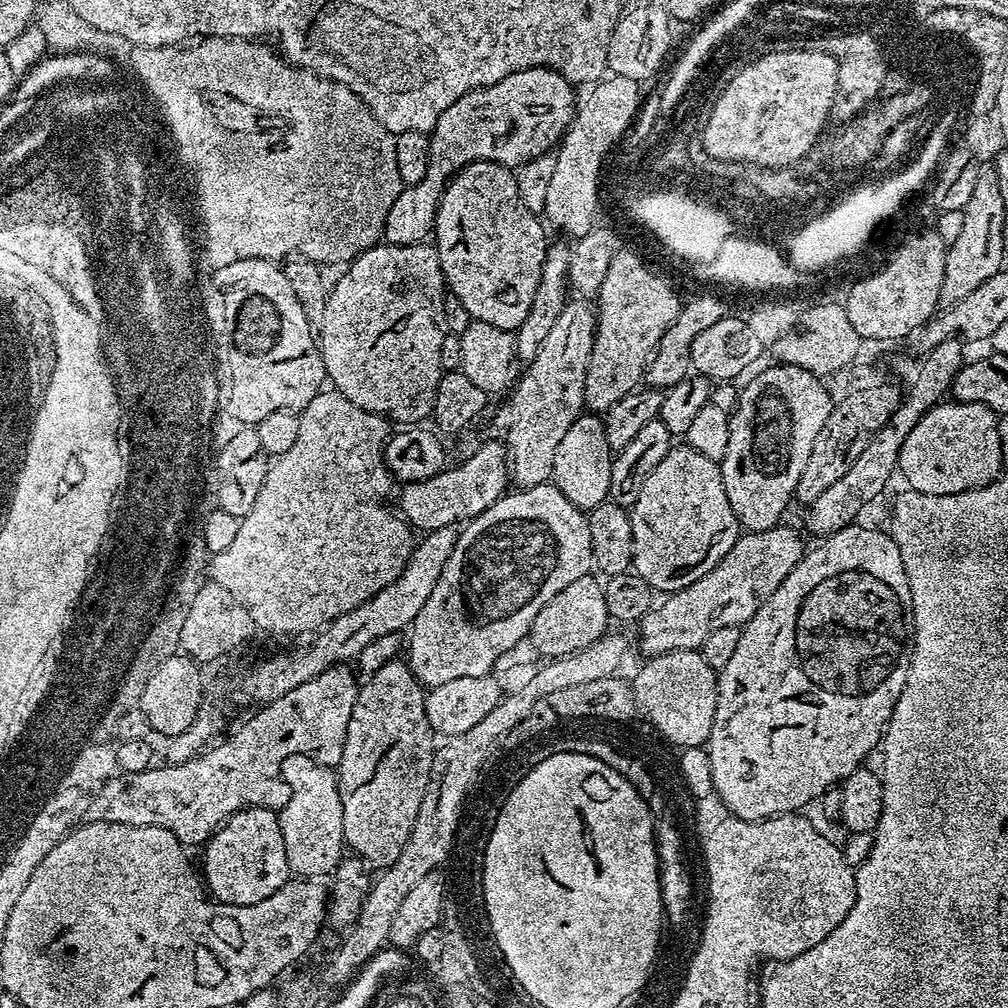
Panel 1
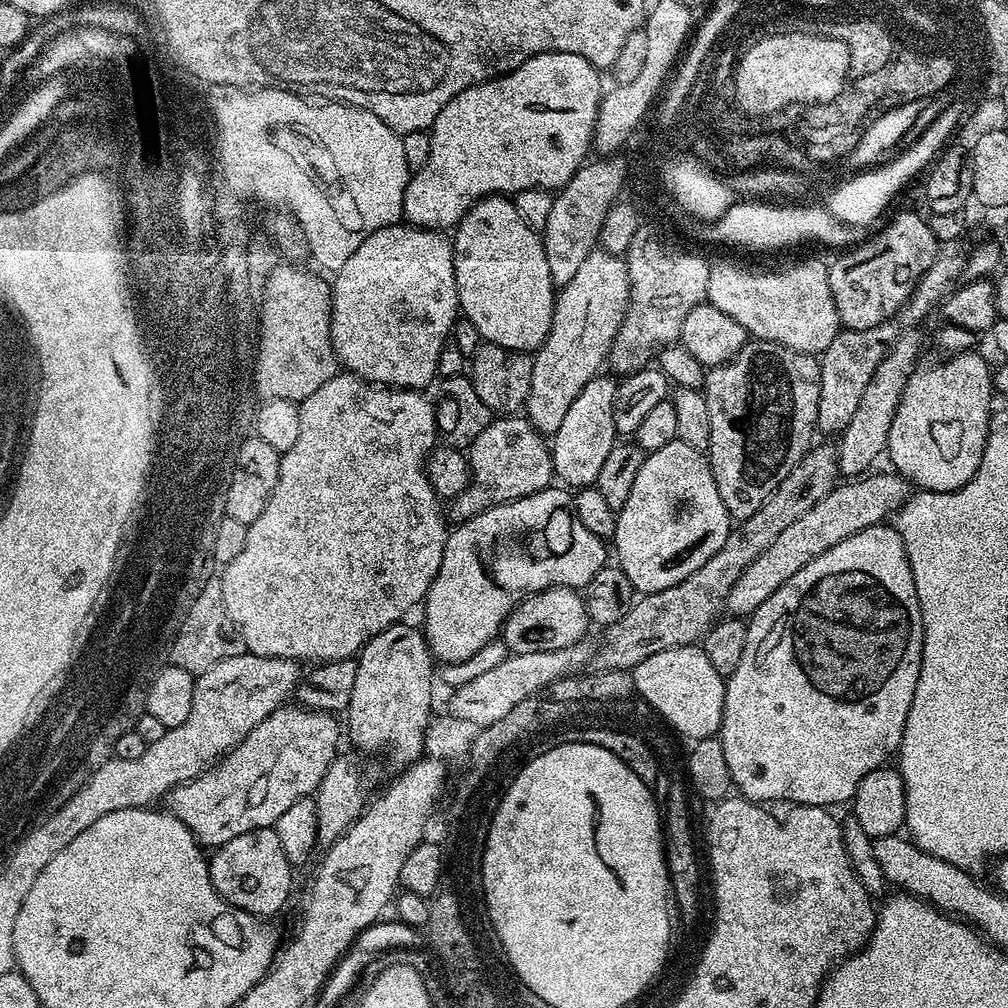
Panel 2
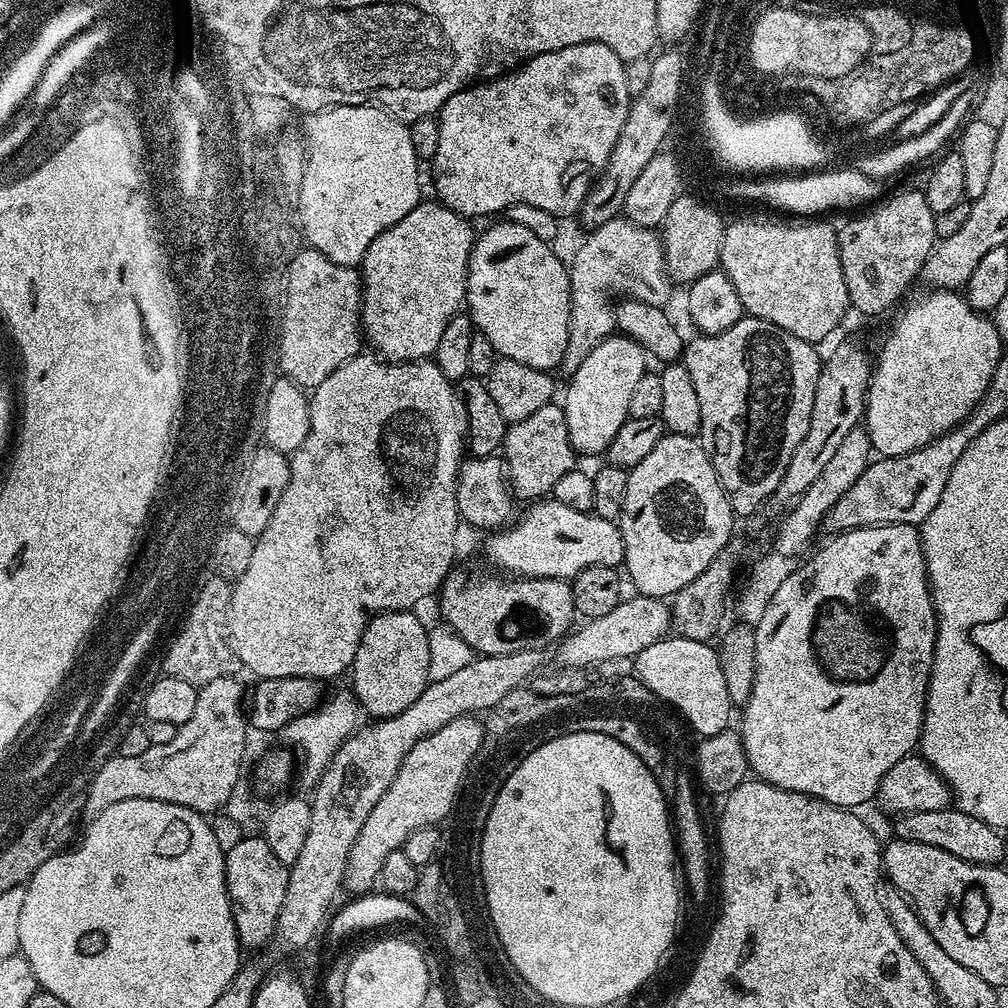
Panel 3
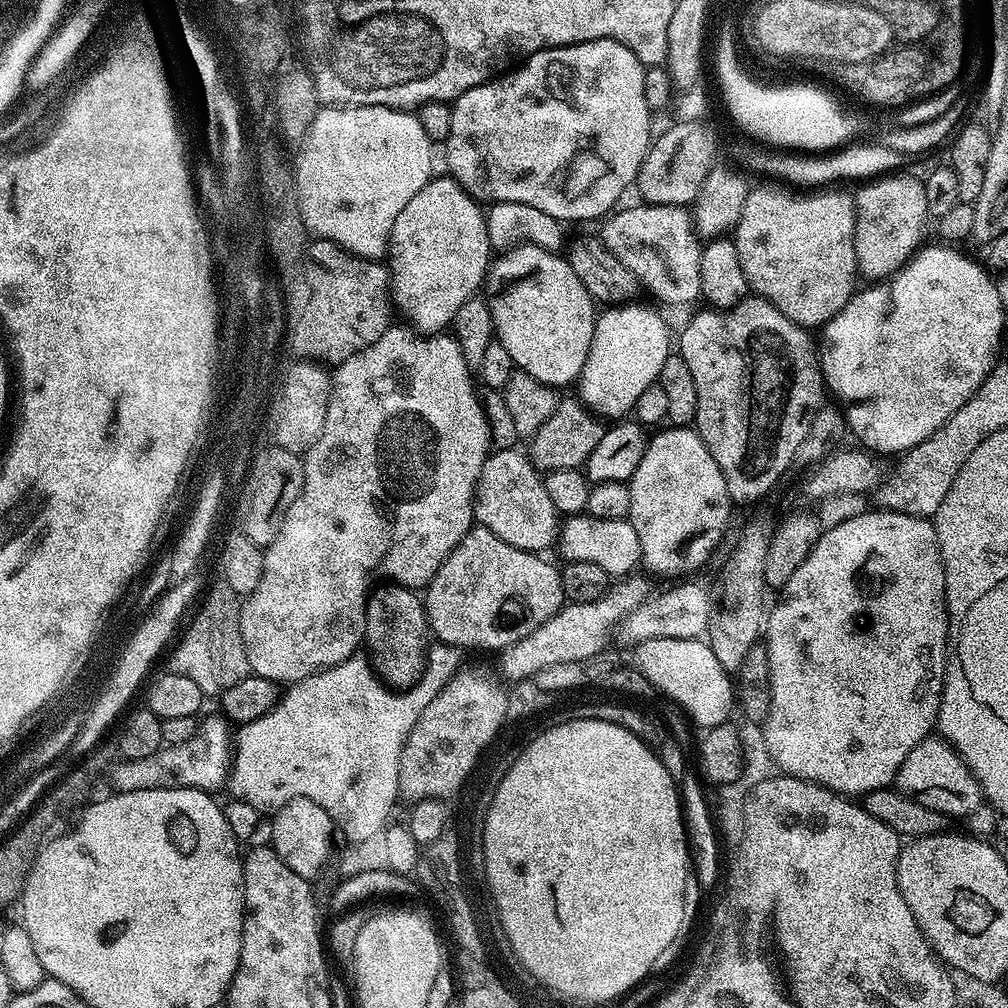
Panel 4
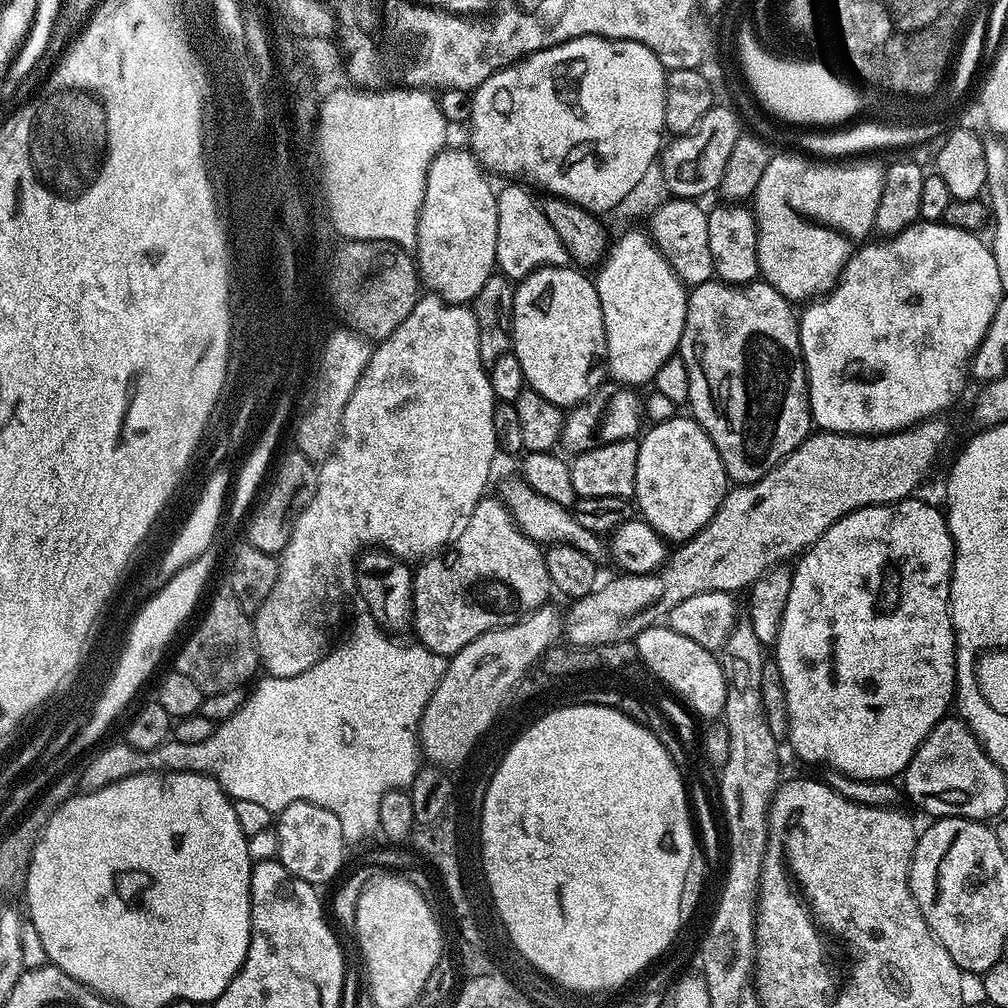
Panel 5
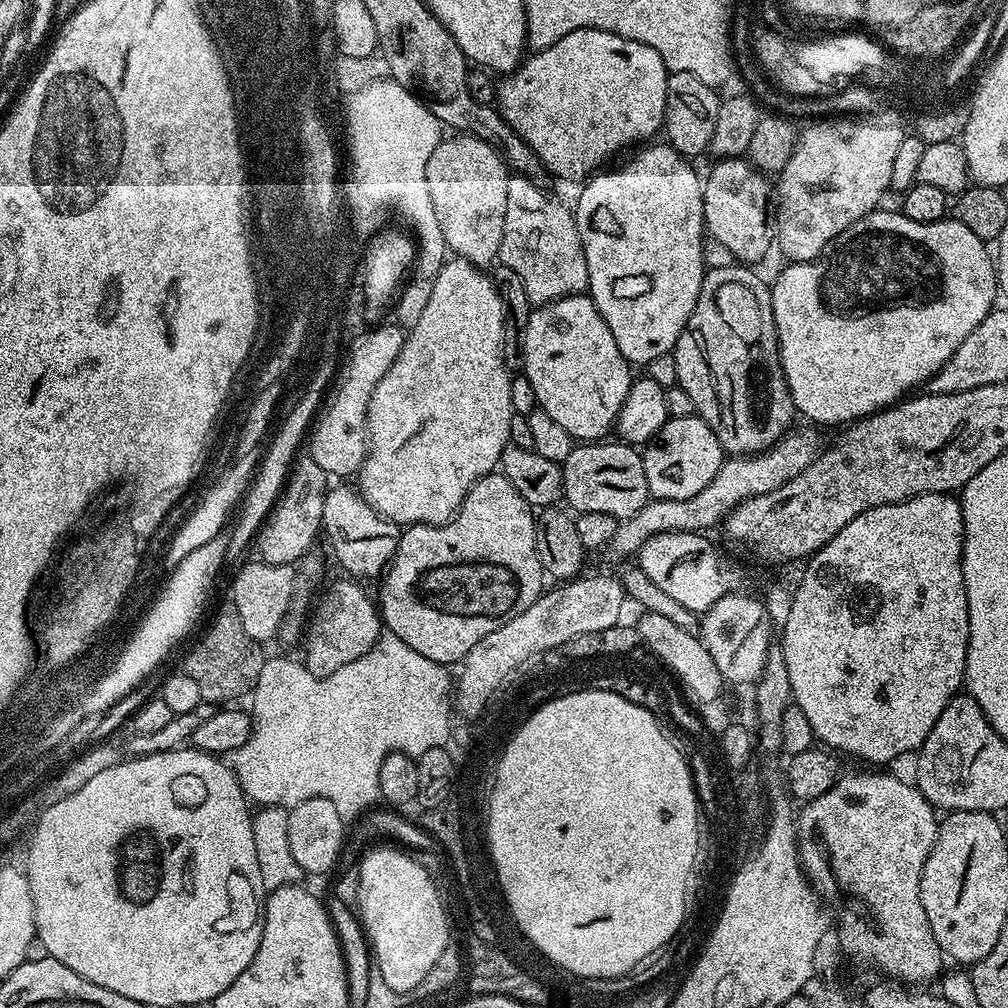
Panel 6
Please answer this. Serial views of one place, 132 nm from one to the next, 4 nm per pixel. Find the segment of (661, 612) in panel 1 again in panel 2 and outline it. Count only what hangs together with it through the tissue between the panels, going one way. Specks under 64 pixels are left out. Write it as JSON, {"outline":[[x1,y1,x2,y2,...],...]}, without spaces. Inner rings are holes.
{"outline":[[873,471,863,478,837,483,830,494,826,494,826,498,818,502,818,506,806,510,802,518,797,518,791,526,786,526,786,530,782,530,782,534,774,538,772,545,758,554,758,558,754,558,750,566,746,566,742,578,734,582,726,601,727,611,736,618,751,617,758,606,762,606,762,602,766,602,766,598,770,598,770,594,774,594,774,590,778,590,782,582,786,582,786,578,794,578,794,574,798,574,798,570,802,570,806,562,814,562,814,558,830,550,830,546,838,546,838,542,862,530,885,523,889,517,899,512,908,501,910,485,899,472,887,471]]}

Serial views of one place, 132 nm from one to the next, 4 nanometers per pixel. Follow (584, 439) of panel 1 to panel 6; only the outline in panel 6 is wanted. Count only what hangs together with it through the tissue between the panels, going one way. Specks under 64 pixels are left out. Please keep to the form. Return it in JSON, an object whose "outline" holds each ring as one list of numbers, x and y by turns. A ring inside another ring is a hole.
{"outline":[[656,143,633,151,632,160,626,161,621,168,609,167,587,177,582,184,584,189,574,203,578,234,586,254,588,292,606,326,610,326,610,334,614,334,618,350,622,350,632,366,646,366,654,358,667,356,675,349,698,302,706,271,704,186,701,173,696,173,688,165,691,163,674,151,671,144]]}

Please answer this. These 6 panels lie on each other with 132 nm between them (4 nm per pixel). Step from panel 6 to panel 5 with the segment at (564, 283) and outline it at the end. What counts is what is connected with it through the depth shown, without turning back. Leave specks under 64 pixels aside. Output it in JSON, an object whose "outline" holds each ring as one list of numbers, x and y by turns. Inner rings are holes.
{"outline":[[508,182,496,193,498,202,498,246,496,247,496,267,513,282,536,272,539,268,558,268,569,263,566,246,555,233,540,209,537,197,527,192,527,187,516,182]]}

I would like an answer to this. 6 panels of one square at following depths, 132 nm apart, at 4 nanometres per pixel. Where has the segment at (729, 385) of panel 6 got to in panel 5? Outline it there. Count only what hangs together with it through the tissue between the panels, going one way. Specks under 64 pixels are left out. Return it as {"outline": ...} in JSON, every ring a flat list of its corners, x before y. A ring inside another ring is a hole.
{"outline":[[713,278,695,285,688,293,686,322,678,349,682,362,686,362,686,374,690,374,687,407,692,419,702,426,702,430,706,430,710,442,714,442,729,481,736,486,760,480,775,464,781,464,803,440,807,440,814,428,812,411,808,405,808,375,804,369,804,355,800,349,800,321,797,313,792,313,792,308,790,301,782,294,778,294,778,290,774,290,774,286,770,286,763,278,752,280,749,284,728,284,724,280]]}

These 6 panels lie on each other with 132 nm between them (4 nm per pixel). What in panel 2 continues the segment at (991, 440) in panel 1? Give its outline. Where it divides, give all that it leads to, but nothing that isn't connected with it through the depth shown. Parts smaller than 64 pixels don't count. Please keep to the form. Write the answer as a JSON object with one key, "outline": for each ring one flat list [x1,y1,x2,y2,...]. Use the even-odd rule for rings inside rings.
{"outline":[[978,351,957,352,949,355,946,359,948,361,945,364,932,364,929,368,924,368,924,366,917,367,911,378,906,382,904,393,898,402,898,410,894,414,894,422,890,426,886,456,887,459,892,459,891,467,899,472,908,481,909,485,915,486,917,489,926,492,957,492,962,486,966,486,966,482,970,482,970,478,974,478,974,474,982,462,982,454,988,445,988,422,994,411,994,405,992,405,992,396,994,397,994,372,991,367,988,369,987,362,976,352]]}

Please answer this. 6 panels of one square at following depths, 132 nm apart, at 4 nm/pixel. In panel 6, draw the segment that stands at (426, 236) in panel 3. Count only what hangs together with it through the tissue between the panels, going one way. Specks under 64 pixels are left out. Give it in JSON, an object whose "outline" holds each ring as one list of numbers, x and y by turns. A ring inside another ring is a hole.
{"outline":[[452,134,440,141,426,164,425,184,449,253,477,266,499,257,509,175,499,151,476,136]]}

